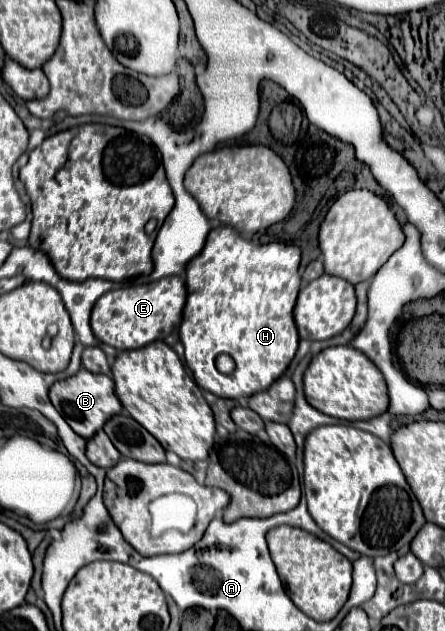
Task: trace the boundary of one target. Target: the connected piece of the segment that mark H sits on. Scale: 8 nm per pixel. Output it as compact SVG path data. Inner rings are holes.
M215 227L209 231L209 239L205 241L205 251L189 263L185 269L185 285L187 285L187 303L183 309L179 337L185 347L185 363L191 369L197 385L217 397L251 397L253 393L265 391L273 381L277 381L285 369L289 367L299 335L293 321L293 305L299 293L299 247L285 243L267 243L253 245L251 241L239 237L239 233L231 227ZM227 353L235 359L237 367L231 375L223 375L215 367L217 355Z

